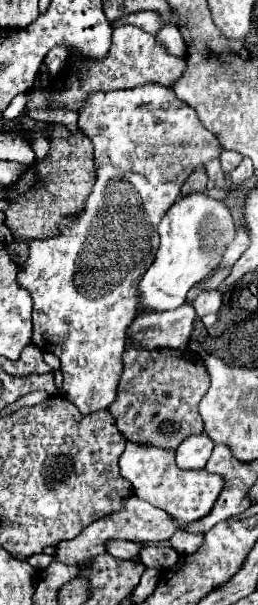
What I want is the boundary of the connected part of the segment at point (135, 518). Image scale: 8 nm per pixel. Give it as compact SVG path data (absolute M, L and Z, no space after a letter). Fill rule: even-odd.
M131 497L117 513L111 513L109 517L95 521L85 531L81 531L75 539L61 541L57 545L55 559L59 559L65 565L85 565L93 557L105 553L105 541L109 541L109 539L127 539L127 541L135 541L135 543L159 543L159 541L167 541L175 531L177 531L177 525L173 525L173 521L169 519L169 515L165 511L161 511L137 497Z

